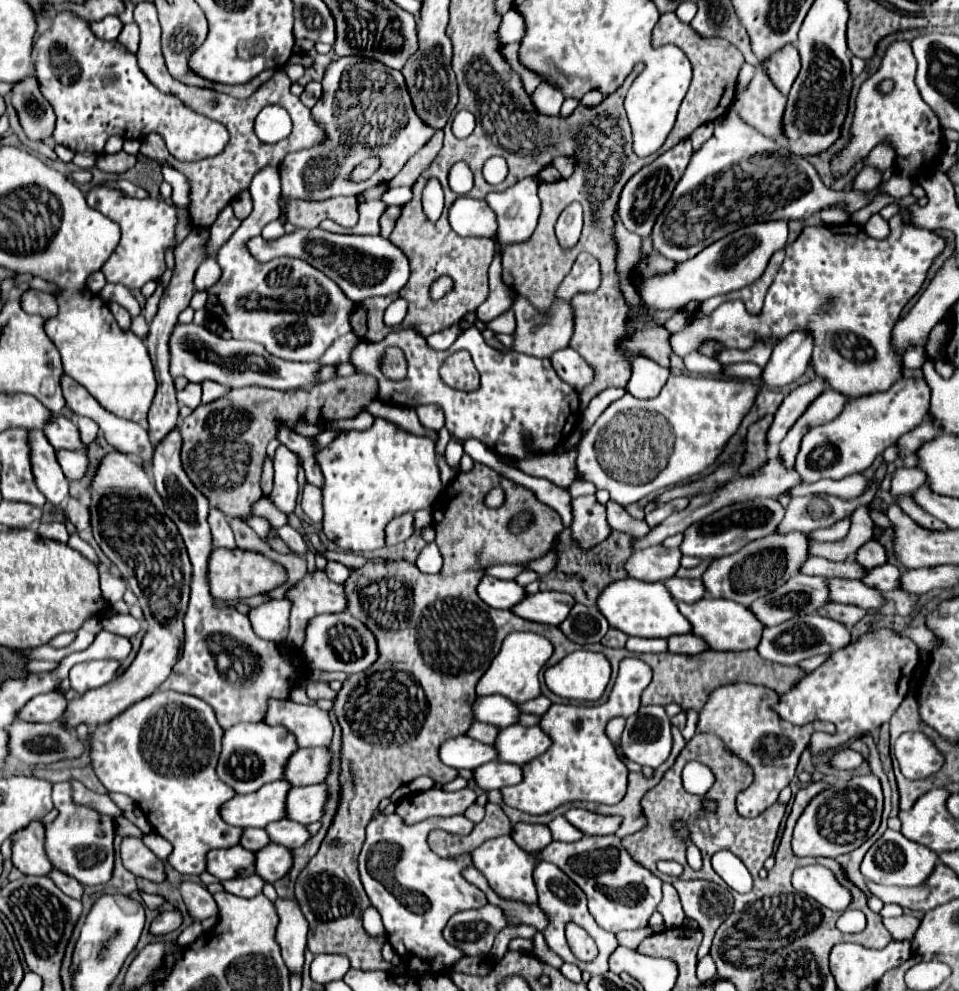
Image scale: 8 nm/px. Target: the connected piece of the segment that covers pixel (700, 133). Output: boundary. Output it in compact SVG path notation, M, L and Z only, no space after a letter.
M706 122L706 124L702 124L700 128L696 128L696 130L692 132L690 140L692 140L694 152L696 152L696 150L700 150L700 146L702 146L710 136L712 136L712 132L714 132L714 124L712 124L712 122Z

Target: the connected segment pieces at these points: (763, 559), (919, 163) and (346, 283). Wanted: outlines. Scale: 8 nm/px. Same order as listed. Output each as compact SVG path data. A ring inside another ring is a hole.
M772 532L764 538L758 538L754 542L748 542L738 552L730 556L722 556L710 562L708 570L702 576L702 582L712 598L724 598L738 604L750 606L754 600L774 592L778 586L782 586L788 578L798 574L802 562L808 558L810 550L810 536L806 532Z
M894 42L886 52L880 70L874 76L870 76L858 92L852 124L852 142L832 164L834 174L838 176L846 174L852 168L852 164L856 164L860 158L866 158L866 154L882 140L890 140L894 144L898 154L896 166L902 174L918 176L920 172L926 172L930 168L930 162L932 168L936 168L942 150L942 128L936 122L932 108L922 100L914 76L916 76L916 58L912 54L910 44ZM882 80L892 80L894 88L890 92L880 92L878 84Z
M320 226L312 230L296 228L292 234L284 234L270 242L264 240L262 236L256 236L248 242L248 248L258 262L268 262L280 256L300 258L308 262L316 270L328 274L328 278L332 278L340 286L340 290L344 290L344 294L354 302L362 302L372 296L396 294L408 282L408 274L410 274L408 258L388 238L332 234L322 230Z

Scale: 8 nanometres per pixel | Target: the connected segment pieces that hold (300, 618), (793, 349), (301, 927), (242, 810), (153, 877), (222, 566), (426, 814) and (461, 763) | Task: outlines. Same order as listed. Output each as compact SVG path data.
M320 570L306 574L306 578L298 582L286 598L292 600L290 632L286 642L296 650L304 644L306 626L314 616L336 614L348 608L344 586L328 580L328 576Z
M792 334L784 338L766 364L762 384L788 386L796 382L808 368L808 354L812 354L812 338L806 334Z
M278 898L274 902L280 924L276 930L276 940L282 948L282 958L290 972L302 974L304 966L304 950L306 950L306 934L308 934L308 922L302 916L300 908L292 900Z
M286 780L272 782L256 790L256 794L240 796L228 800L222 806L224 822L240 828L266 828L270 822L282 820L286 816L286 796L292 784Z
M124 838L120 844L120 856L124 866L134 872L138 878L146 878L150 882L164 882L166 868L164 862L152 854L152 850L138 838Z
M216 548L212 552L212 562L208 568L208 580L210 580L210 590L212 596L218 600L236 600L236 598L250 598L256 594L266 594L272 592L274 588L282 586L288 576L282 564L258 554L258 552L250 552L250 550L242 550L242 548Z
M430 788L426 792L414 792L396 802L396 814L404 824L416 824L434 816L462 814L468 806L476 802L476 792L464 788L458 792L446 792L442 788Z
M458 736L440 746L440 760L452 768L478 768L486 762L496 760L498 750L494 746L472 740L470 736Z

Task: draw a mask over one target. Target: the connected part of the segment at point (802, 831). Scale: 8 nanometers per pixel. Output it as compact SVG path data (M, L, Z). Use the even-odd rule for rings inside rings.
M874 774L854 776L852 780L830 786L824 794L818 794L800 820L796 822L792 836L792 850L796 856L828 856L838 858L862 846L880 826L882 816L882 788Z

